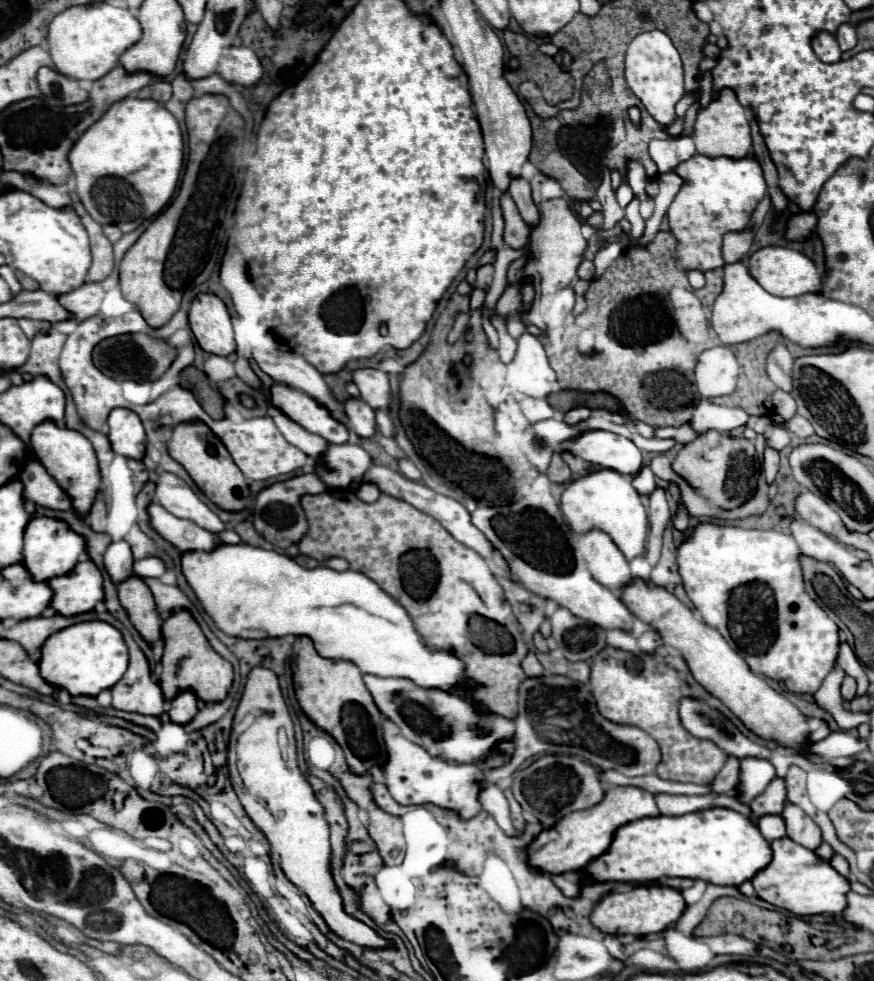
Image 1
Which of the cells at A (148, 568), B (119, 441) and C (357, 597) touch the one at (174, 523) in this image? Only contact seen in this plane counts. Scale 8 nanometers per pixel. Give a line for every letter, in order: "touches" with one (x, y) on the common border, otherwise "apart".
A: apart
B: apart
C: touches (203, 551)

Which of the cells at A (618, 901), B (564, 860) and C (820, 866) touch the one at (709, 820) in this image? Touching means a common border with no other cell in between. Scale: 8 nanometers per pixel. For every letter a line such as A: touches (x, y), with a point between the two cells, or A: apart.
A: touches (646, 883)
B: touches (614, 836)
C: touches (768, 865)

